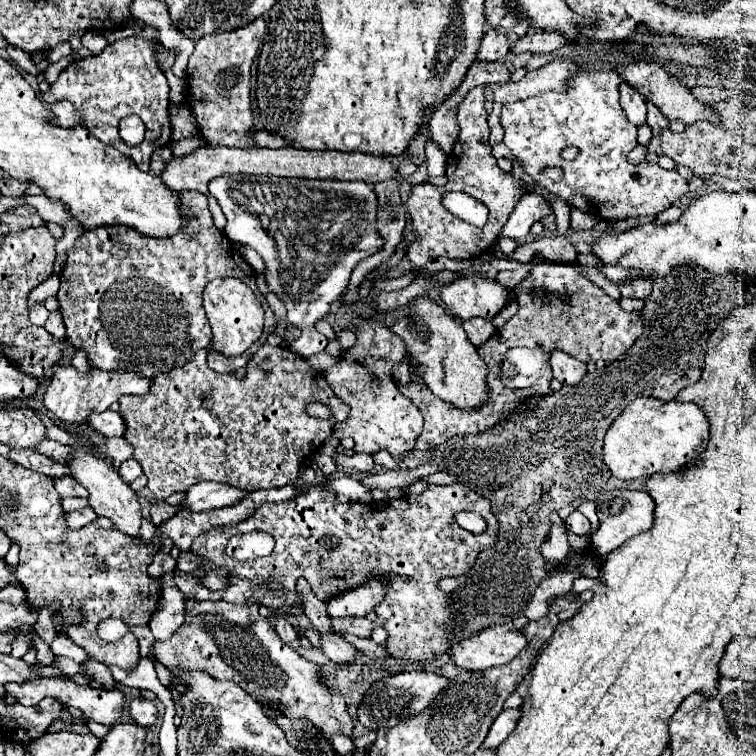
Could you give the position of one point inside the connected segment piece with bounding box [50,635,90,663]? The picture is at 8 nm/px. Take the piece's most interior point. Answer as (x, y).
(64, 646)

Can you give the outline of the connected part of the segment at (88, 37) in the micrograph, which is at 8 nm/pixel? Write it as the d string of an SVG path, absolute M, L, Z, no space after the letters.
M88 31L88 33L82 37L82 45L84 45L90 53L100 53L100 51L108 45L108 41L104 39L104 35L94 33L94 31Z

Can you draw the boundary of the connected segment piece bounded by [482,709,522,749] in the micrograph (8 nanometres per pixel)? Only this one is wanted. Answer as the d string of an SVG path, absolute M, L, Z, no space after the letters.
M504 709L496 721L492 723L486 739L484 739L484 747L482 749L496 749L516 727L516 721L520 719L520 709Z

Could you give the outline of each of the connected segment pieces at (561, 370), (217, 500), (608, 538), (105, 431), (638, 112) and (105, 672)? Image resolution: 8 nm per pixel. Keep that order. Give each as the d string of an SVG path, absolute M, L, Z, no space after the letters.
M562 351L552 353L550 365L554 371L554 379L558 379L564 385L576 385L586 375L586 363L574 359Z
M202 481L196 483L188 489L186 499L182 503L183 510L194 512L210 511L220 509L220 507L232 507L244 499L250 491L226 485L226 483L212 483L212 481Z
M628 489L604 491L596 497L594 503L596 503L600 527L590 539L592 539L594 551L602 557L608 555L610 551L618 549L626 539L630 539L638 533L644 533L654 525L654 501L650 495L646 495L646 491L628 491Z
M104 411L102 415L96 415L96 413L90 415L88 425L98 433L102 433L104 437L124 437L126 433L124 419L114 411Z
M628 83L620 85L620 103L632 125L640 127L646 123L646 101L640 93L632 91L632 87Z
M86 661L84 667L94 675L94 679L100 683L102 689L114 689L116 687L116 683L112 679L112 673L110 673L110 669L106 665L102 665L98 661Z

